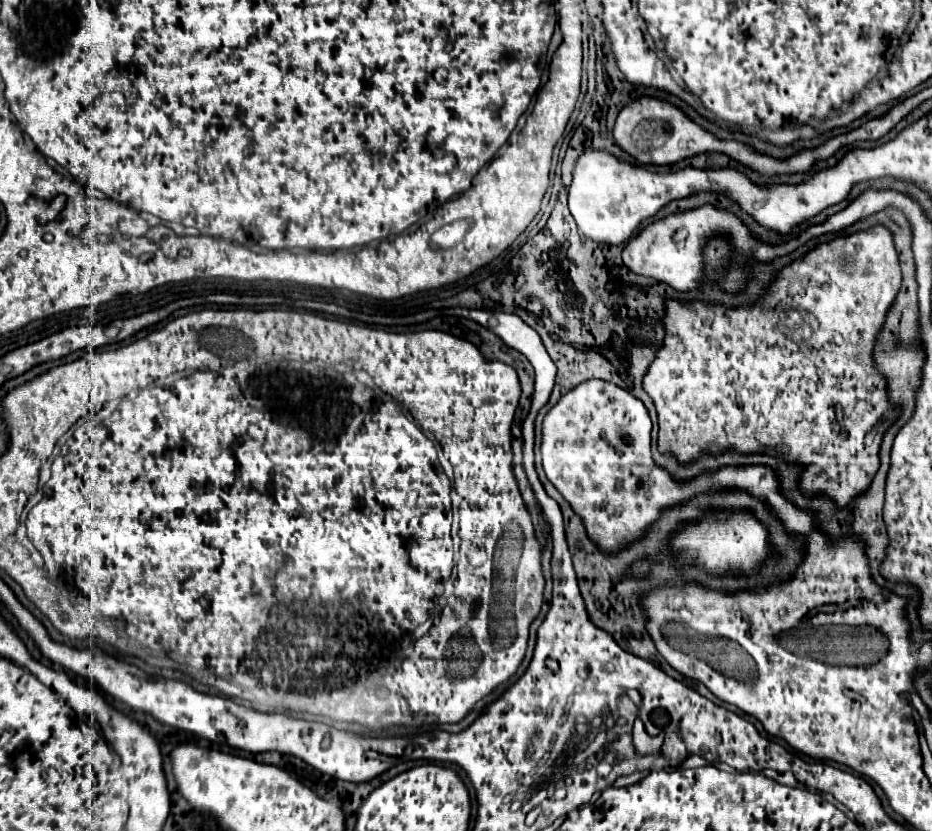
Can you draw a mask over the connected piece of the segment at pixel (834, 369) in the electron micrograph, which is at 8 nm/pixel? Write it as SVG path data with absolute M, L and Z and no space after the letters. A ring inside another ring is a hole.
M875 227L871 231L857 233L857 235L851 235L847 239L835 239L833 243L823 243L817 249L813 249L809 255L805 255L805 259L799 259L793 265L785 267L781 271L781 275L777 277L775 285L771 287L771 293L763 301L759 301L757 305L739 307L739 309L725 309L723 305L667 301L665 345L661 347L661 353L657 353L657 361L653 361L653 365L647 371L649 375L645 375L645 381L643 381L645 391L655 401L657 415L661 413L659 415L659 451L661 453L673 453L681 463L697 459L703 451L717 453L717 451L723 451L729 447L737 449L741 453L755 453L755 451L773 453L773 455L785 457L787 461L799 461L801 465L809 467L809 469L805 469L805 473L801 477L803 493L811 495L811 493L821 491L821 493L827 493L829 497L833 497L839 507L847 505L855 495L863 493L869 487L873 473L879 469L881 437L883 437L885 429L895 419L893 409L891 409L889 399L887 399L887 393L885 393L885 381L873 369L871 349L873 349L873 337L879 331L879 327L885 319L885 313L899 291L899 285L901 285L901 269L899 269L899 259L897 259L897 251L893 247L891 233L885 227Z

